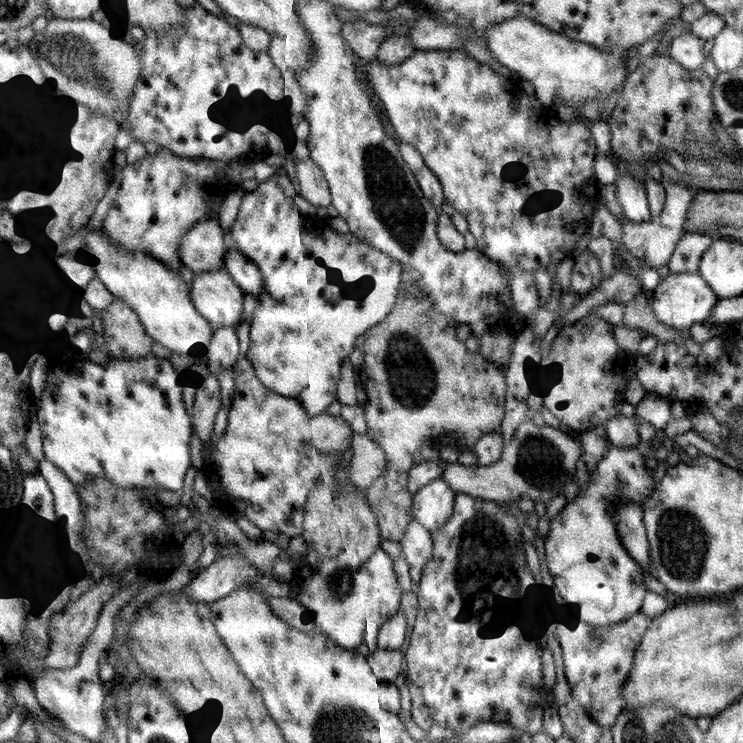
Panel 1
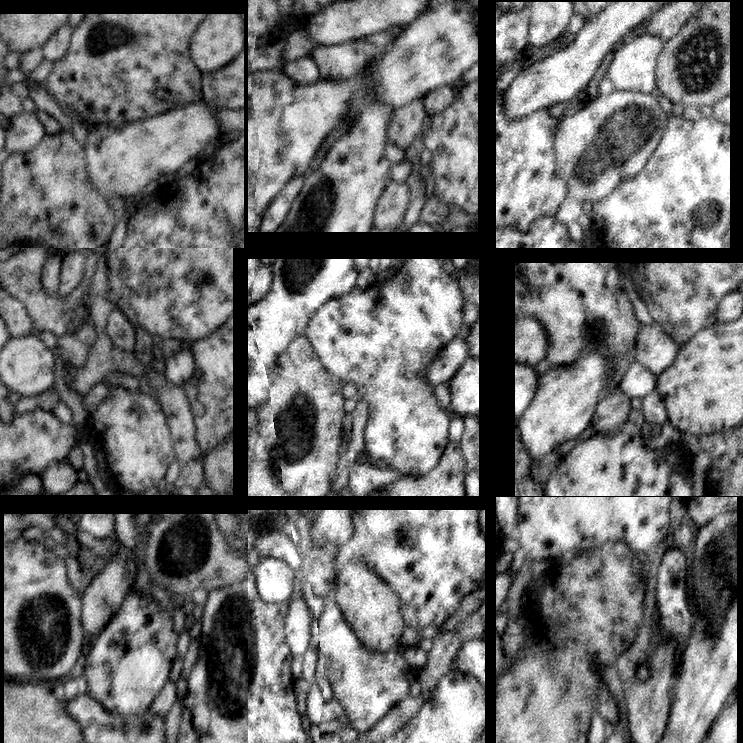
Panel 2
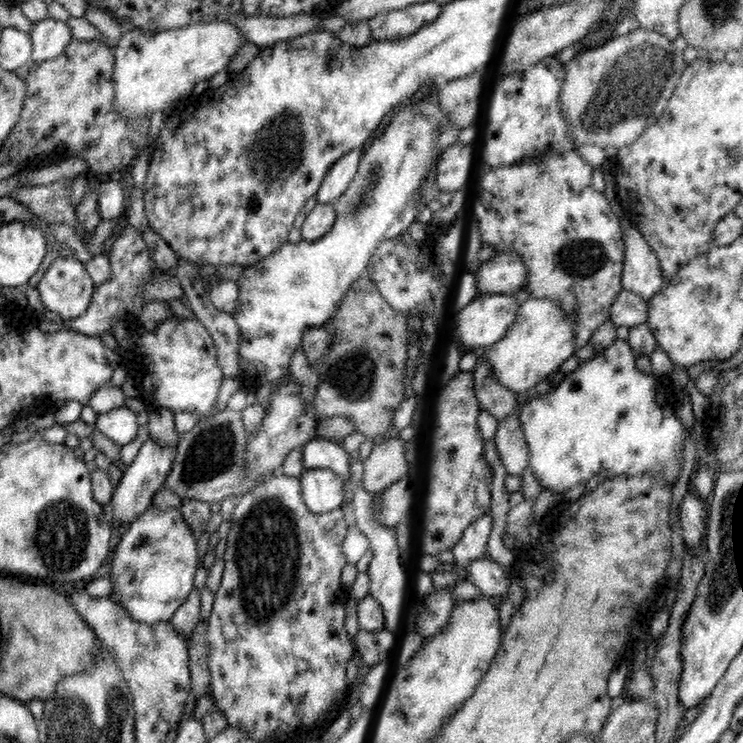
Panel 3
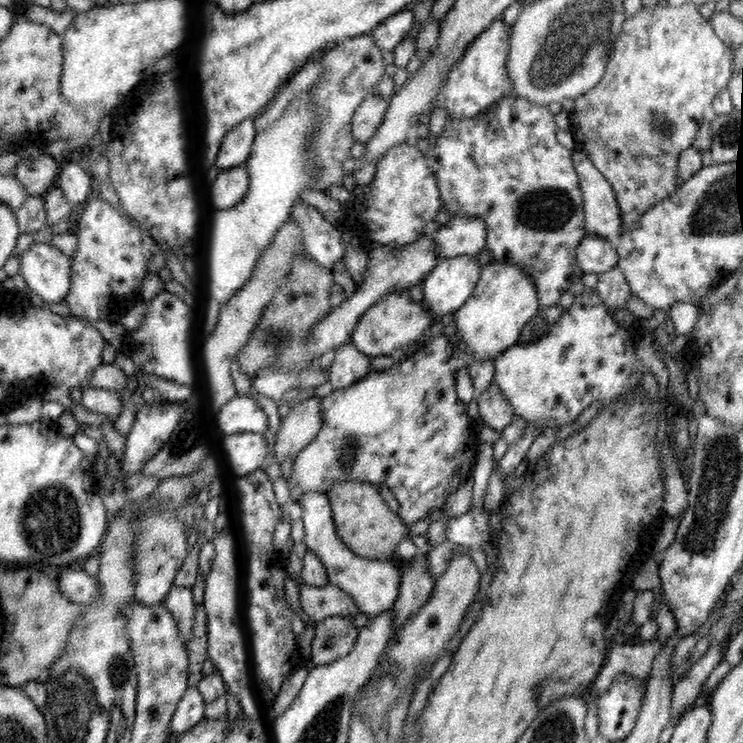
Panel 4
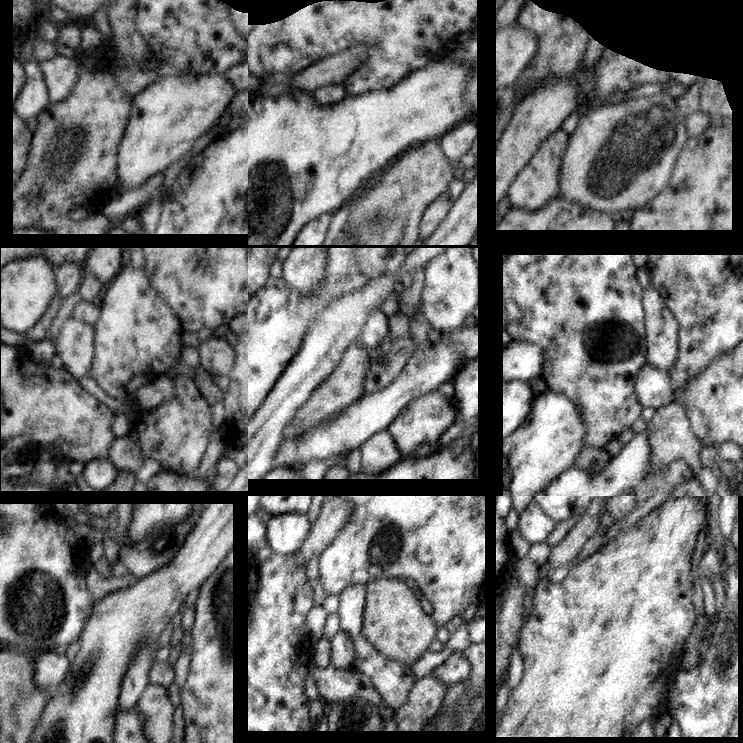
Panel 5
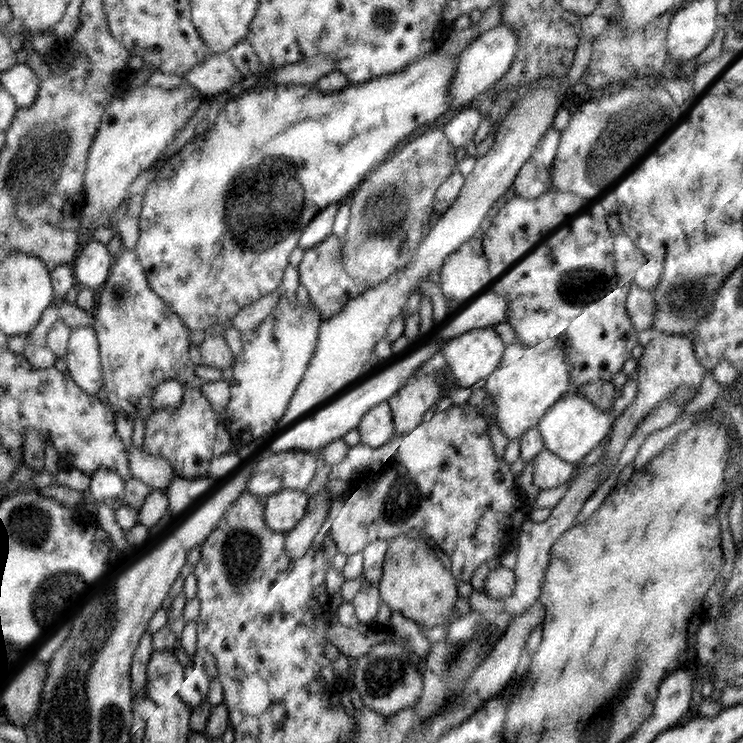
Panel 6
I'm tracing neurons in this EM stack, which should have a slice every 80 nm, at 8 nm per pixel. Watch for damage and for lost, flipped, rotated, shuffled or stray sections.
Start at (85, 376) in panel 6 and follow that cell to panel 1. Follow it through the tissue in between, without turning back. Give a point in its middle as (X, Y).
(678, 301)

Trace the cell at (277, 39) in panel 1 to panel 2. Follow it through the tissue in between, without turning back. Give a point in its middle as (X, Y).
(406, 123)

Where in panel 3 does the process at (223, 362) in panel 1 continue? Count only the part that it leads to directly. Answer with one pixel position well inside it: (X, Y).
(501, 403)

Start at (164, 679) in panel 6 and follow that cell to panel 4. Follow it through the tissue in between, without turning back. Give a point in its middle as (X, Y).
(180, 602)

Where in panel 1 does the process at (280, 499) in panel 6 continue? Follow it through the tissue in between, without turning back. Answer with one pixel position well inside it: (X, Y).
(432, 505)

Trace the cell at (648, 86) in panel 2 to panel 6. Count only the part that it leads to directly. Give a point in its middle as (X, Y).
(691, 30)

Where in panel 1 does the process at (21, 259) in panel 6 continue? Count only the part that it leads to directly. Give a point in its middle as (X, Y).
(729, 269)

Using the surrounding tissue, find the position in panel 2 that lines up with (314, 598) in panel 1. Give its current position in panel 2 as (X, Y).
(394, 685)

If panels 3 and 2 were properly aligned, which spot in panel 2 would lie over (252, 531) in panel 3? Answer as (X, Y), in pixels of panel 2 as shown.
(219, 626)

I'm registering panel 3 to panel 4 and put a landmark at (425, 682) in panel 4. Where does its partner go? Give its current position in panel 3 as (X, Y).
(433, 723)

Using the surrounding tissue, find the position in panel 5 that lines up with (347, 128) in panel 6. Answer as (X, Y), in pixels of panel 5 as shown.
(339, 141)

